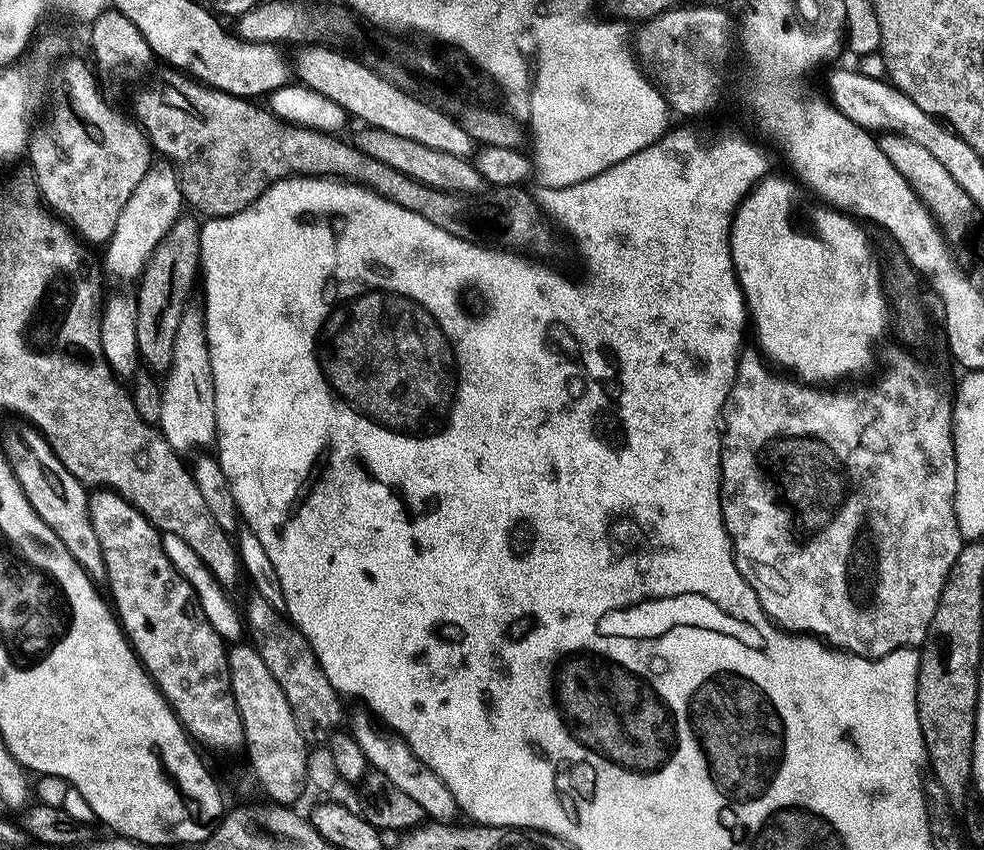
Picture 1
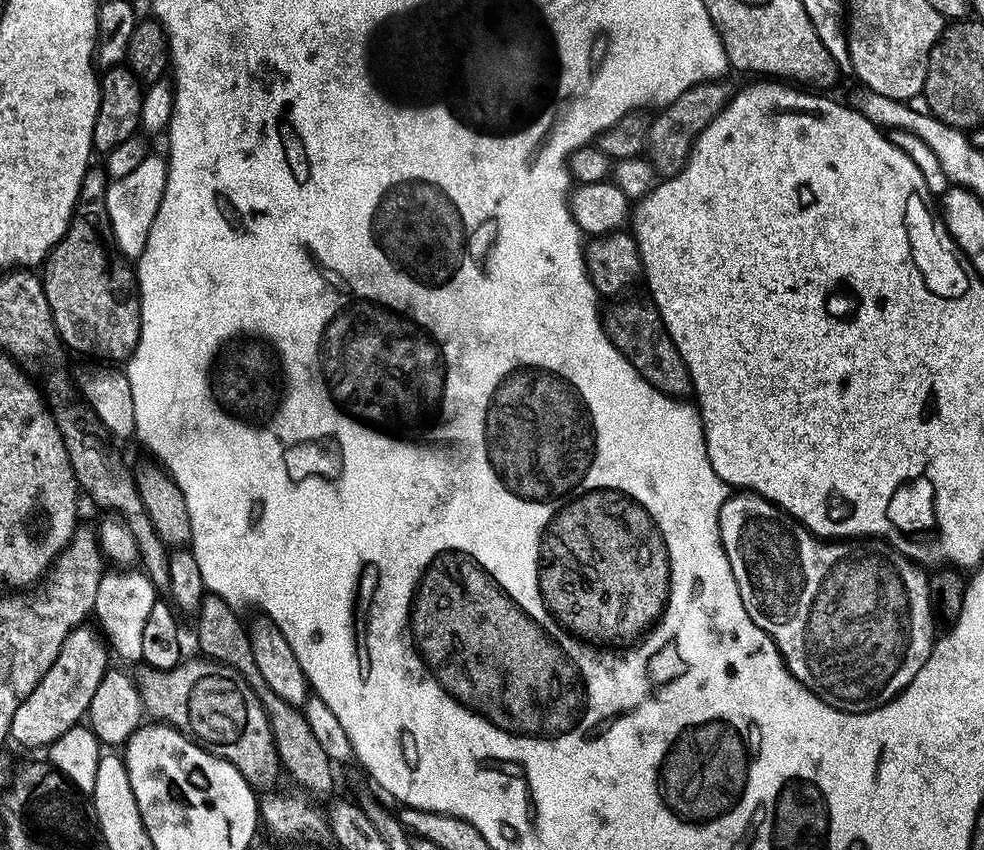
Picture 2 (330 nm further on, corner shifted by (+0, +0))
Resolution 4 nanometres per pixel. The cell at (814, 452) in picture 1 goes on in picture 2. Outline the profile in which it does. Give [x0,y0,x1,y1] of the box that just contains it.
[720,491,938,712]

